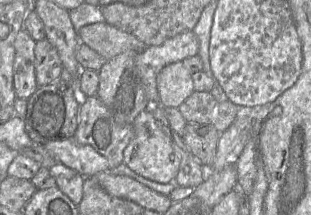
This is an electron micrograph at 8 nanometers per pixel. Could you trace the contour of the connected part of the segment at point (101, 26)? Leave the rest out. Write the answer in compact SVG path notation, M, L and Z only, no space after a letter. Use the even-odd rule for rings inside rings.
M107 22L92 23L78 31L80 43L86 44L106 60L126 51L142 51L146 46L133 35Z

